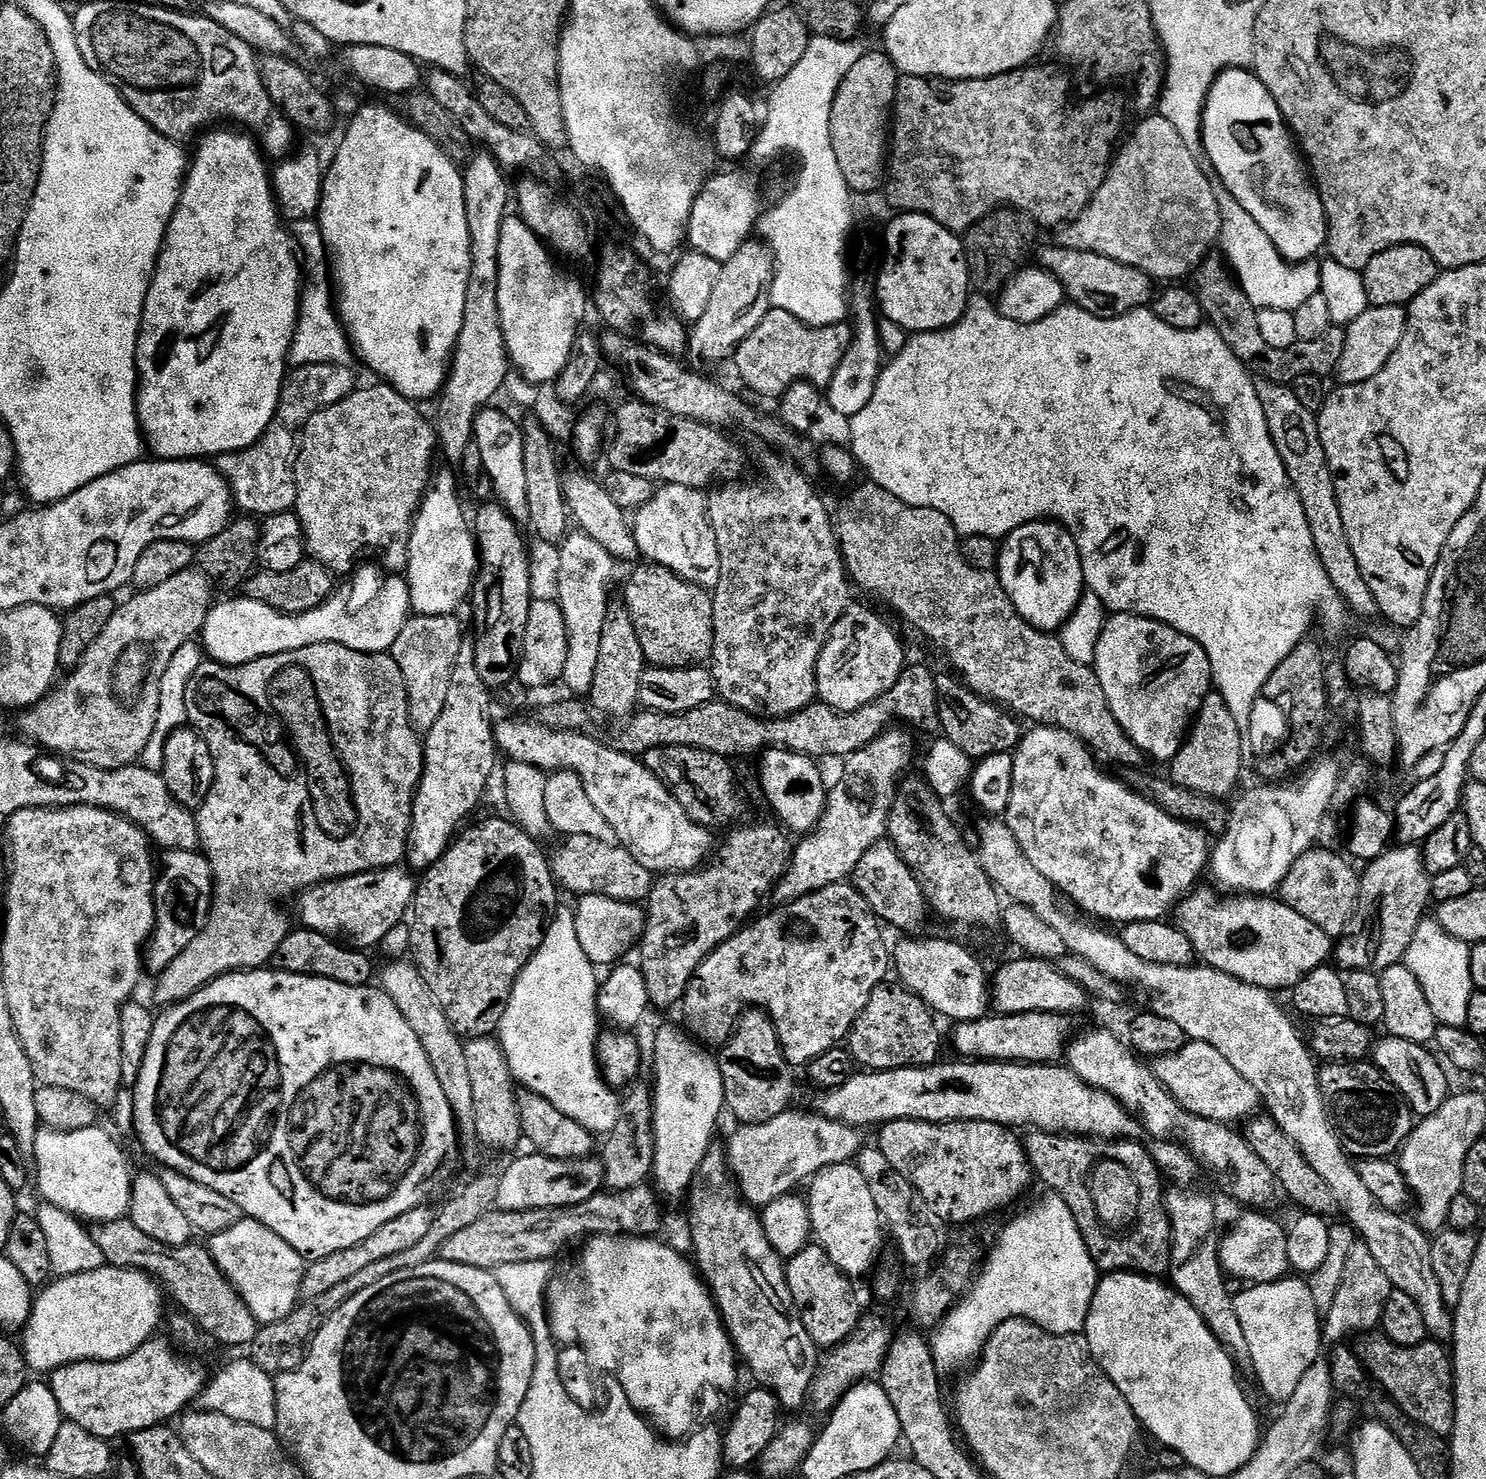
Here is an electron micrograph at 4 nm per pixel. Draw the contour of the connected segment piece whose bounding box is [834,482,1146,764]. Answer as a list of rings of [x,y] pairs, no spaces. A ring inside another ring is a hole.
[[[864,482],[861,488],[856,488],[844,500],[844,505],[840,508],[840,520],[835,521],[834,527],[836,535],[840,541],[840,552],[844,556],[844,567],[848,570],[848,575],[860,588],[865,588],[868,592],[873,592],[880,600],[892,604],[892,608],[909,624],[912,628],[917,628],[926,639],[932,644],[937,644],[942,651],[948,655],[948,660],[961,672],[963,683],[967,684],[972,691],[977,692],[979,696],[985,697],[1009,710],[1019,714],[1021,717],[1029,716],[1030,719],[1036,720],[1040,726],[1055,726],[1064,728],[1068,732],[1076,735],[1077,741],[1089,744],[1097,753],[1105,752],[1112,760],[1117,760],[1120,764],[1140,764],[1145,762],[1146,756],[1141,752],[1128,732],[1118,722],[1118,718],[1113,714],[1110,702],[1102,688],[1102,682],[1097,678],[1095,671],[1087,664],[1079,664],[1070,657],[1064,649],[1063,642],[1060,638],[1047,632],[1041,632],[1040,629],[1028,623],[1022,618],[1022,614],[1018,612],[1014,606],[1014,602],[1006,594],[1006,590],[1000,584],[999,575],[995,571],[987,568],[975,568],[964,556],[962,547],[962,537],[956,528],[950,522],[950,518],[946,518],[946,514],[942,514],[933,508],[915,508],[906,502],[902,502],[898,498],[894,498],[894,494],[890,494],[886,490],[882,490],[882,486],[871,482]]]

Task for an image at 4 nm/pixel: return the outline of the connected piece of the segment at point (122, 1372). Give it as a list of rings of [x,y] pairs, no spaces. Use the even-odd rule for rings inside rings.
[[[160,1339],[147,1340],[141,1348],[121,1360],[80,1360],[76,1364],[64,1364],[51,1373],[50,1383],[54,1398],[58,1398],[63,1419],[90,1430],[98,1438],[112,1442],[115,1436],[128,1438],[134,1432],[167,1425],[189,1406],[195,1405],[200,1391],[210,1379],[210,1372],[198,1361],[179,1356],[166,1341]]]

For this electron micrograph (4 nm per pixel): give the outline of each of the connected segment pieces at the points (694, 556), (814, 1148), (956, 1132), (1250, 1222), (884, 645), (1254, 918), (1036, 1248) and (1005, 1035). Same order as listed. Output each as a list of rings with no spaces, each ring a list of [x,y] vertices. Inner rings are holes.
[[[666,484],[657,487],[654,498],[646,506],[635,509],[634,531],[636,545],[645,561],[661,564],[673,572],[683,573],[684,567],[696,568],[699,564],[713,563],[716,535],[708,520],[708,502],[699,488]]]
[[[789,1110],[770,1118],[770,1122],[740,1124],[726,1143],[728,1166],[740,1195],[753,1206],[765,1206],[772,1200],[795,1193],[799,1184],[811,1181],[824,1168],[855,1161],[860,1152],[861,1129],[851,1128],[815,1111]]]
[[[895,1120],[879,1129],[878,1148],[891,1166],[898,1170],[920,1192],[922,1198],[949,1225],[968,1224],[980,1220],[1007,1204],[1012,1204],[1034,1181],[1032,1163],[1023,1139],[1015,1136],[1011,1127],[981,1120],[951,1120],[945,1124],[921,1120]]]
[[[1260,1210],[1245,1211],[1245,1216],[1236,1220],[1236,1225],[1219,1241],[1218,1251],[1221,1266],[1229,1277],[1237,1276],[1248,1280],[1249,1285],[1269,1284],[1285,1279],[1289,1275],[1290,1265],[1287,1254],[1288,1232],[1276,1220],[1271,1220]]]
[[[853,603],[824,643],[816,667],[816,686],[821,701],[843,712],[853,712],[874,702],[898,682],[906,667],[904,648],[896,632],[876,612]]]
[[[1199,887],[1177,905],[1177,925],[1190,938],[1199,959],[1214,969],[1233,976],[1242,983],[1261,987],[1271,992],[1291,990],[1314,969],[1323,967],[1334,954],[1333,937],[1305,915],[1300,914],[1283,899],[1267,895],[1226,896],[1224,899],[1214,891]]]
[[[1048,1194],[1044,1204],[1022,1213],[1017,1220],[1010,1221],[1001,1230],[996,1245],[986,1252],[986,1259],[973,1279],[971,1288],[956,1301],[956,1305],[944,1315],[943,1320],[935,1325],[933,1332],[936,1333],[930,1336],[930,1343],[937,1368],[967,1369],[973,1362],[979,1361],[980,1353],[988,1345],[994,1330],[1002,1326],[1002,1322],[1019,1316],[1033,1320],[1036,1324],[1041,1324],[1047,1332],[1056,1332],[1060,1336],[1083,1333],[1084,1323],[1090,1314],[1090,1306],[1096,1293],[1096,1272],[1098,1273],[1096,1259],[1084,1240],[1076,1215],[1061,1196]]]
[[[1027,1012],[1018,1015],[989,1014],[982,1019],[959,1021],[953,1028],[955,1050],[966,1060],[984,1062],[1053,1063],[1065,1053],[1070,1024],[1063,1013]]]

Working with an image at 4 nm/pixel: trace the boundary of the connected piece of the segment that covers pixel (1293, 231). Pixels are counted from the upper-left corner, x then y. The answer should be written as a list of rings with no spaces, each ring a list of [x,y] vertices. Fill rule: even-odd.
[[[1228,69],[1215,80],[1204,107],[1202,141],[1235,203],[1243,206],[1289,263],[1315,259],[1328,240],[1328,215],[1281,108],[1249,69]]]

